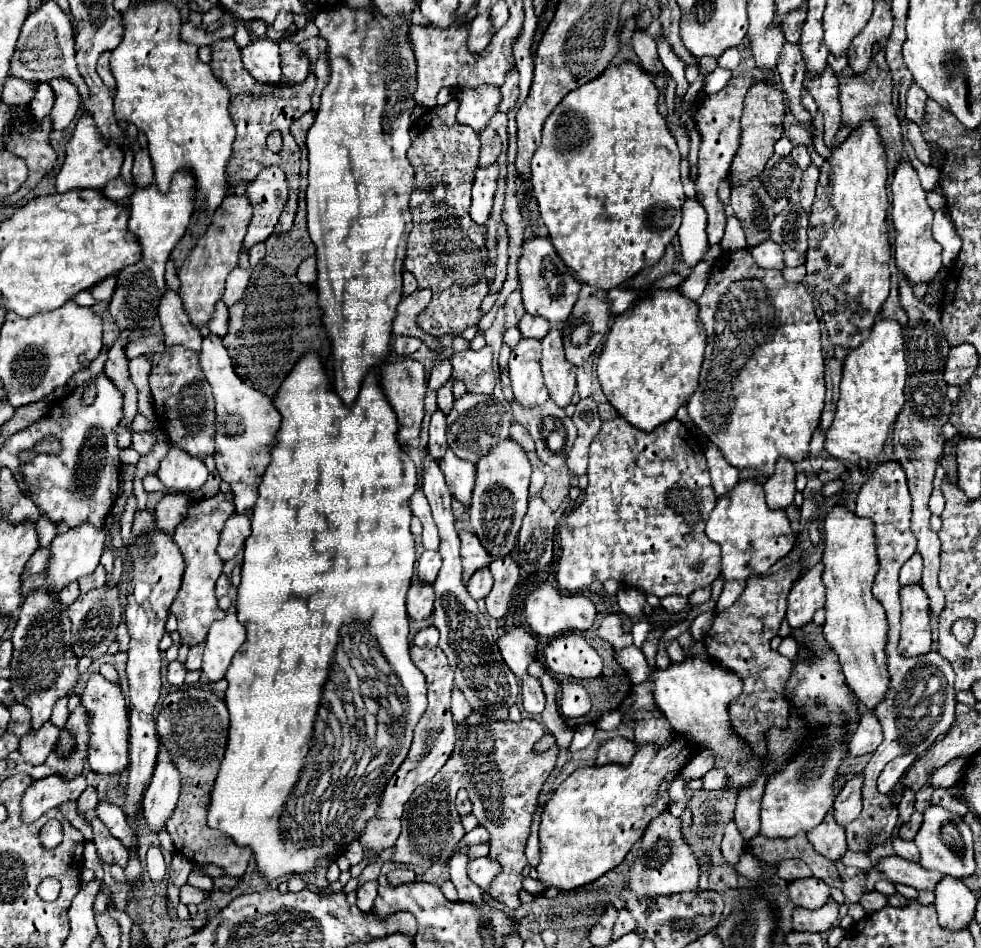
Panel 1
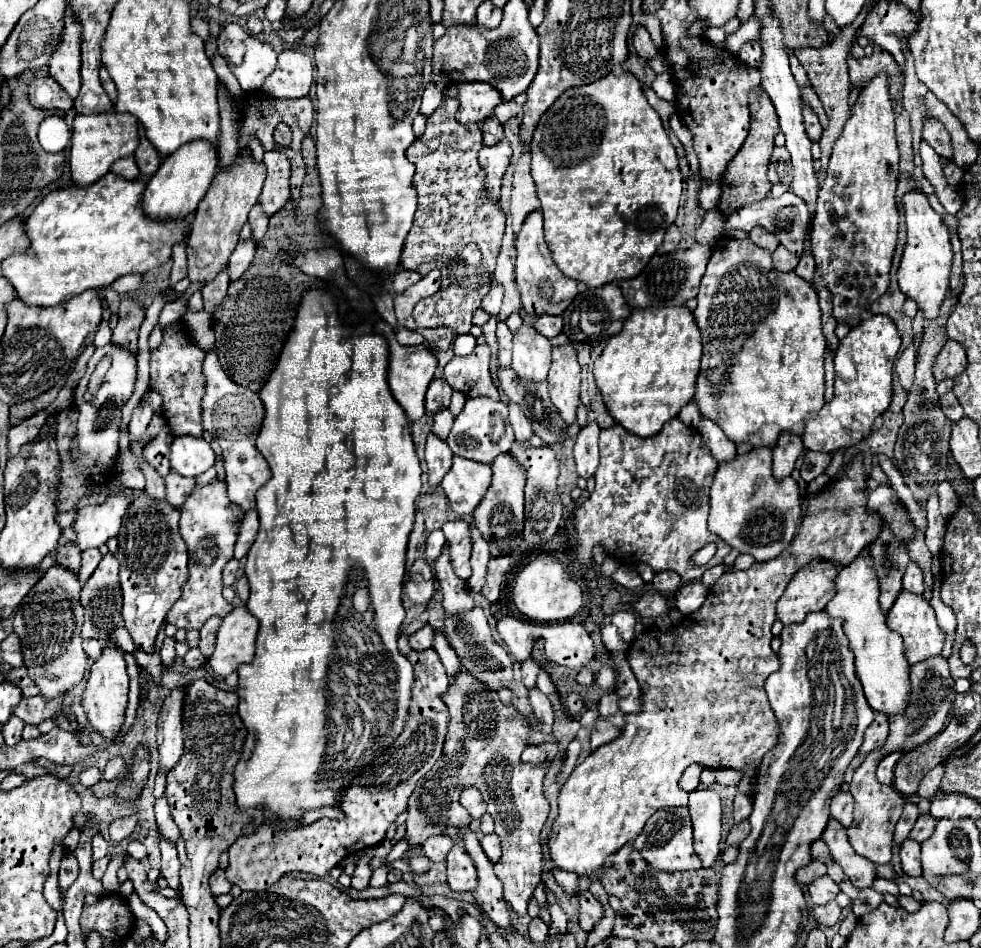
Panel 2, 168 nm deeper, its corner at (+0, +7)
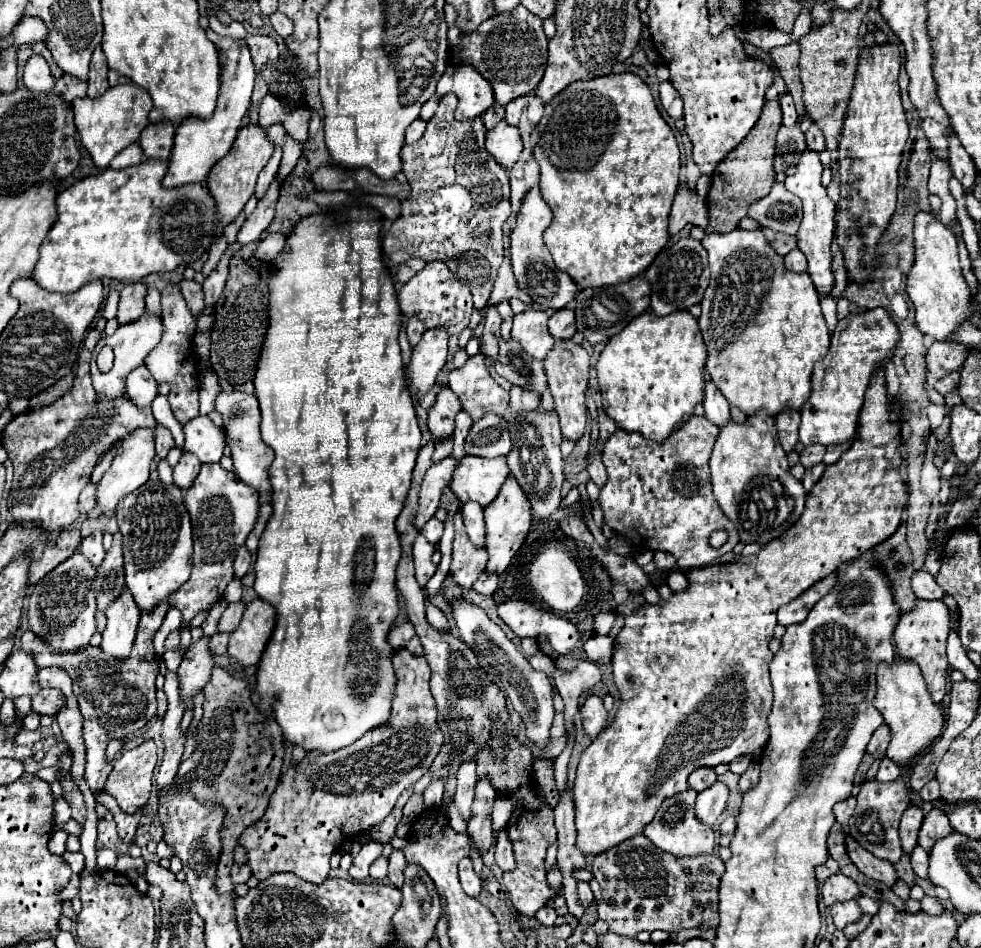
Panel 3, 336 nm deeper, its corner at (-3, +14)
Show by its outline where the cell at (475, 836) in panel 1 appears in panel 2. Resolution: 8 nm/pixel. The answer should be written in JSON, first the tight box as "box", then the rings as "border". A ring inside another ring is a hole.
{"box":[482,833,502,863],"border":[[[492,833],[492,835],[484,835],[482,837],[482,849],[484,849],[484,853],[488,855],[488,859],[494,863],[494,861],[500,861],[500,853],[502,853],[502,849],[500,849],[500,839],[498,839],[498,835],[496,833]]]}

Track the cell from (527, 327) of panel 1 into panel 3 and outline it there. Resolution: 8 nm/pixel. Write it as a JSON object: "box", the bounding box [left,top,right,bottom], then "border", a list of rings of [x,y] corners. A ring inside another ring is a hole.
{"box":[549,308,575,338],"border":[[[561,308],[549,318],[549,332],[555,338],[571,338],[575,334],[575,314],[569,308]]]}

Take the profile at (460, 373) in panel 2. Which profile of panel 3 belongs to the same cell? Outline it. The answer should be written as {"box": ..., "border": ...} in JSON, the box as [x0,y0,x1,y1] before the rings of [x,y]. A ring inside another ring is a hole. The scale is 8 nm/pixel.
{"box":[447,352,509,420],"border":[[[481,352],[471,356],[461,368],[453,368],[447,386],[459,396],[473,420],[481,418],[485,412],[505,414],[509,406],[509,392],[491,378]]]}

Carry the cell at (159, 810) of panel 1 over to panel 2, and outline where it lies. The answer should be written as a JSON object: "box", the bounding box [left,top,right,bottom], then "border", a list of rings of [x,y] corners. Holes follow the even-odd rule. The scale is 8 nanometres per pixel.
{"box":[158,685,184,773],"border":[[[180,685],[172,689],[170,699],[164,701],[162,713],[158,717],[158,751],[160,751],[160,771],[168,773],[184,751],[184,733],[182,733],[182,709],[184,709],[184,689]]]}

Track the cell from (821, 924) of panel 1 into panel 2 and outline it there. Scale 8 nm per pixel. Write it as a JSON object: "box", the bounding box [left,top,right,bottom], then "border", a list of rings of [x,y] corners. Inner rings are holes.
{"box":[814,901,842,925],"border":[[[836,901],[828,903],[828,905],[822,905],[822,907],[814,907],[814,917],[820,925],[836,925],[840,921],[840,915],[842,915],[842,909]]]}

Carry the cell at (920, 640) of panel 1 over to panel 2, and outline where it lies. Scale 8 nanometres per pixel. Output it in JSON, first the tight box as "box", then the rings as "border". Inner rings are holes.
{"box":[888,591,944,665],"border":[[[902,591],[900,597],[896,599],[896,603],[892,605],[892,611],[888,613],[888,627],[892,631],[896,631],[898,635],[902,635],[904,639],[904,653],[910,665],[920,663],[928,657],[936,657],[942,653],[942,645],[944,645],[944,631],[940,629],[934,609],[930,607],[930,603],[922,597],[922,595],[914,595],[908,591]]]}

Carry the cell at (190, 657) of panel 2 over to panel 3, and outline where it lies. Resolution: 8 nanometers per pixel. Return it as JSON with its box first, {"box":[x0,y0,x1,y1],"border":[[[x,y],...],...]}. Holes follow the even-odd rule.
{"box":[209,634,229,654],"border":[[[213,634],[213,636],[209,638],[209,650],[211,650],[213,654],[225,654],[227,642],[229,642],[229,636],[227,636],[227,634]]]}

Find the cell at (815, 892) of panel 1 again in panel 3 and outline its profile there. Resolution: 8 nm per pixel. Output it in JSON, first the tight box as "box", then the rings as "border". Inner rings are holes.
{"box":[821,872,859,906],"border":[[[841,872],[829,876],[825,882],[823,882],[823,888],[821,888],[821,896],[823,896],[823,902],[827,906],[831,906],[833,902],[843,902],[843,900],[853,900],[859,896],[859,888],[855,886],[855,882],[847,876],[843,876]]]}

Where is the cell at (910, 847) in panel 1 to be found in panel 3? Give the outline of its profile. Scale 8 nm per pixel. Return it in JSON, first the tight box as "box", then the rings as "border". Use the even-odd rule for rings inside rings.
{"box":[911,846,927,878],"border":[[[915,846],[913,852],[911,852],[911,866],[915,870],[917,876],[921,878],[927,878],[927,852],[921,848],[921,846]]]}

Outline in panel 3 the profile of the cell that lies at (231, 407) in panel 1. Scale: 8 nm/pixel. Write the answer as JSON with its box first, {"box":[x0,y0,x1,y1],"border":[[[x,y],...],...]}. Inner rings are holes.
{"box":[215,388,273,498],"border":[[[221,388],[215,398],[215,410],[223,416],[223,428],[227,432],[227,446],[231,448],[235,476],[241,478],[243,482],[247,482],[251,488],[255,488],[259,498],[267,498],[267,488],[269,488],[267,470],[273,462],[273,450],[261,440],[261,434],[259,434],[261,412],[259,412],[257,396],[237,392],[237,390],[229,392],[229,390]]]}

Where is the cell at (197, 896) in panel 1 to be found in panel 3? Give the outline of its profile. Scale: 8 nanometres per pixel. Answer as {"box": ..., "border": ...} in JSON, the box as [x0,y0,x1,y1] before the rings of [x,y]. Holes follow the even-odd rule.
{"box":[231,864,251,884],"border":[[[233,864],[231,866],[231,880],[233,880],[233,884],[247,882],[249,876],[251,876],[251,870],[249,870],[247,864]]]}

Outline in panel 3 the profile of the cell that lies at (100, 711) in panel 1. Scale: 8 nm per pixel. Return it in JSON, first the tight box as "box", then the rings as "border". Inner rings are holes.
{"box":[101,590,139,660],"border":[[[127,590],[107,608],[107,626],[103,630],[101,648],[105,654],[113,656],[115,660],[127,660],[131,646],[135,642],[135,632],[139,624],[139,608],[135,608],[135,600]]]}

